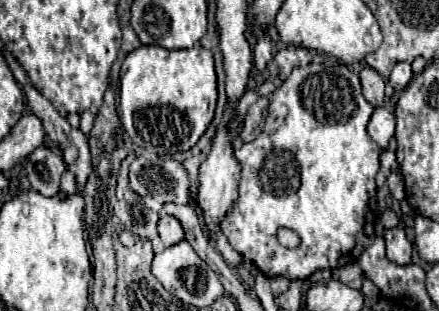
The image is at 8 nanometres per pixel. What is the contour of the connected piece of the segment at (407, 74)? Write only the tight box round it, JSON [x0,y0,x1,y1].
[389,62,413,92]

